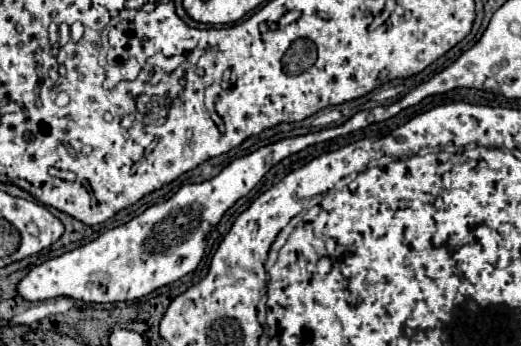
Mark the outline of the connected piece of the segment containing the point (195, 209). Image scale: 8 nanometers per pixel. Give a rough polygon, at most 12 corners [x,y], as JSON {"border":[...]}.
{"border":[[367,127],[287,137],[33,267],[27,301],[139,299],[197,269],[205,237],[275,163]]}

